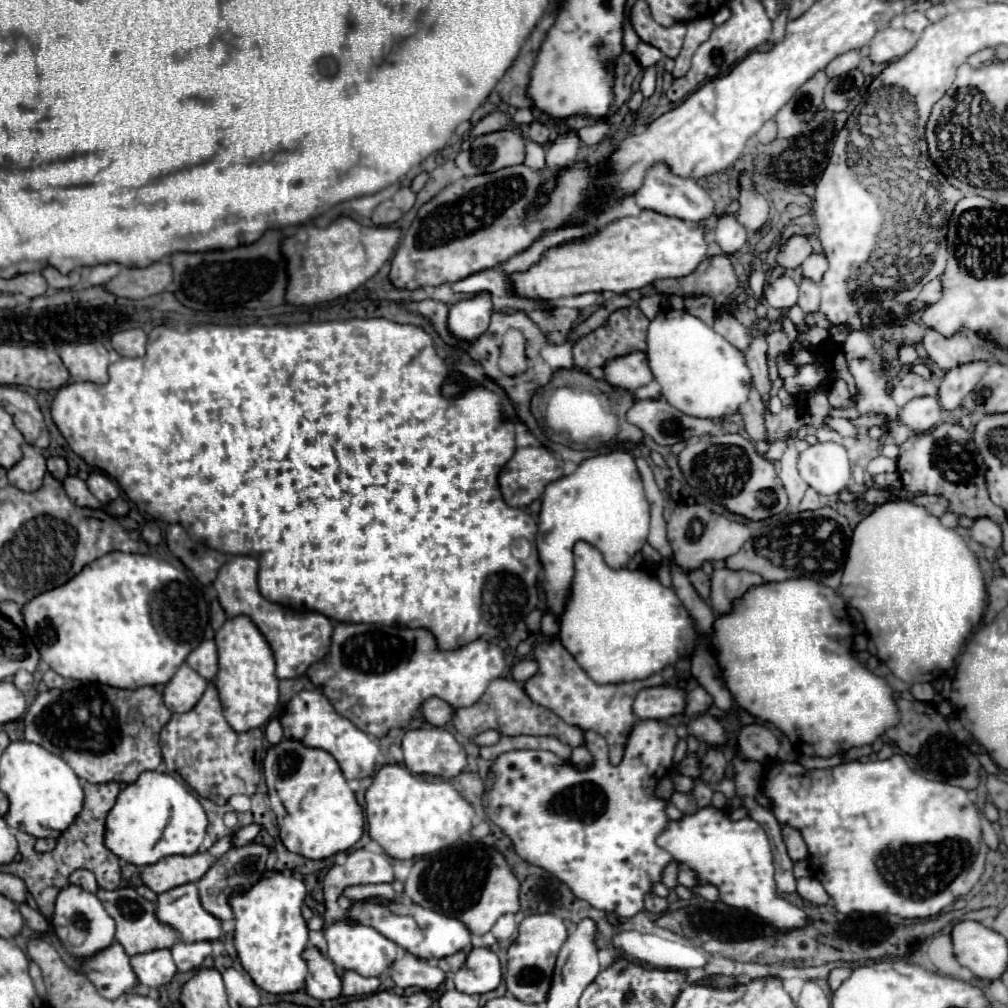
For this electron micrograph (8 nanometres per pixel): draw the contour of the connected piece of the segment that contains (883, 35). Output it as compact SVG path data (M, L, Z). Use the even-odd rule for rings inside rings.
M886 28L880 30L870 42L870 60L872 62L892 62L908 54L916 46L916 36L910 30Z

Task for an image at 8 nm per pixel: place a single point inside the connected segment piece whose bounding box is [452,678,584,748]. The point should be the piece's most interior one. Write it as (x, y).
(505, 707)

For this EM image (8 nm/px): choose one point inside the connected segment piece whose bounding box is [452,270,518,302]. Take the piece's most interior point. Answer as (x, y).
(498, 284)

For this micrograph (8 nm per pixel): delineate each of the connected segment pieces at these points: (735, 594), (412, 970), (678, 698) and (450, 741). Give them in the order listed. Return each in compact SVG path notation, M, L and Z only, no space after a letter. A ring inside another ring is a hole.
M730 568L714 570L712 594L710 594L712 610L718 616L732 612L734 600L740 600L744 596L744 592L748 592L748 588L760 586L760 584L766 584L762 580L762 576L746 572L746 570L730 570Z
M404 952L400 958L396 958L388 968L388 974L400 988L414 986L420 990L434 990L446 980L446 974L434 962L412 956L410 952Z
M656 686L656 688L644 688L638 692L634 700L634 714L640 720L654 718L664 720L670 716L682 714L686 708L686 692L678 686Z
M426 726L426 728L418 728L418 730L408 730L402 740L402 750L404 750L404 764L414 774L432 774L432 776L442 776L442 778L454 778L466 768L468 754L466 754L464 746L448 730L442 730L442 728Z

